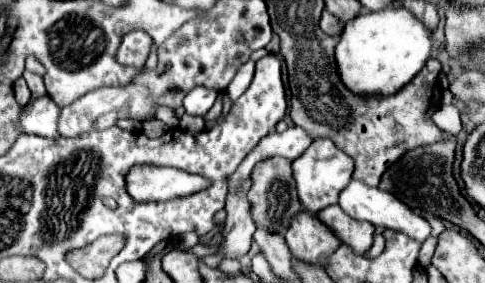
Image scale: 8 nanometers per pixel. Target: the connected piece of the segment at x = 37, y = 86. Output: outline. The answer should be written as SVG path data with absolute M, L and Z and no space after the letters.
M25 70L25 72L23 72L23 78L27 80L27 86L29 86L29 88L31 88L31 92L33 92L31 100L35 100L37 96L43 96L43 94L45 94L45 86L43 86L43 78L41 78L39 74L33 74L33 72Z

